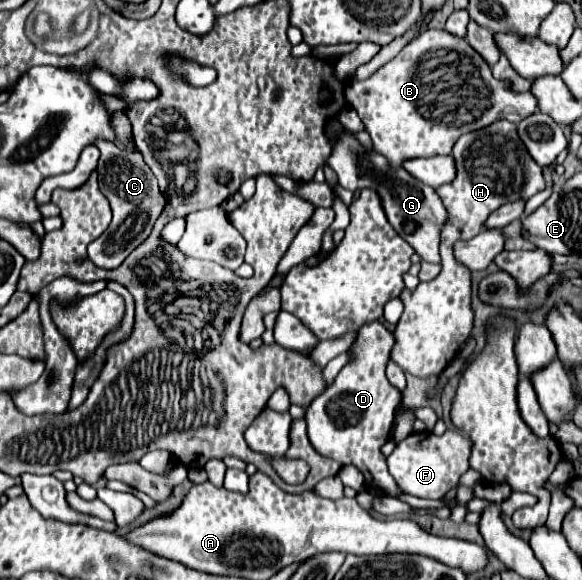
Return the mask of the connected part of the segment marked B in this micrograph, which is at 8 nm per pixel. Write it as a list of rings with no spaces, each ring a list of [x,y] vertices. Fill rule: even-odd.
[[[427,29],[417,39],[407,43],[395,59],[379,67],[371,77],[359,81],[353,79],[345,87],[347,103],[361,117],[365,131],[371,135],[373,149],[385,155],[391,165],[401,167],[401,161],[413,157],[435,157],[449,155],[455,141],[469,131],[477,131],[485,125],[495,123],[497,119],[507,119],[511,123],[519,123],[537,109],[535,97],[527,93],[511,93],[507,85],[497,81],[491,75],[491,67],[471,49],[465,39],[459,39],[441,29]],[[431,51],[431,57],[421,57]]]

